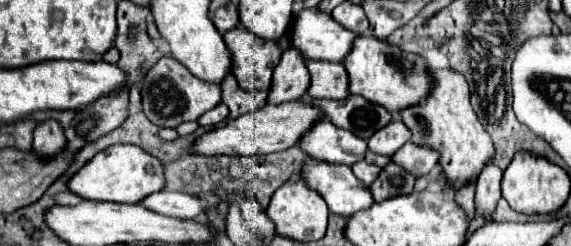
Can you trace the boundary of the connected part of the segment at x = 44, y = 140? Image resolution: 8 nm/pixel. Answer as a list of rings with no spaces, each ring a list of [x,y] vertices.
[[[55,120],[41,122],[35,130],[35,140],[33,140],[33,154],[39,154],[39,158],[53,158],[65,148],[65,138],[63,138],[63,128]]]

